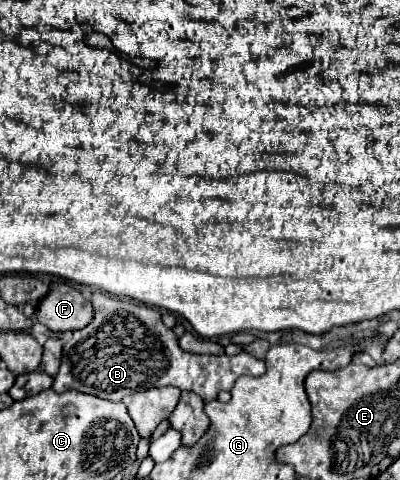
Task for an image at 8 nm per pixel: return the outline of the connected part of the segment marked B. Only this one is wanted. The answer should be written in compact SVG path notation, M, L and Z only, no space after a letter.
M99 290L91 294L91 304L93 322L75 330L73 338L63 346L61 368L53 382L55 392L75 388L99 398L123 400L139 388L177 386L179 390L193 390L209 402L215 400L221 390L231 390L239 376L261 376L265 372L265 362L247 352L235 356L183 352L175 332L161 322L161 314L151 306L135 304L125 298L113 298Z

